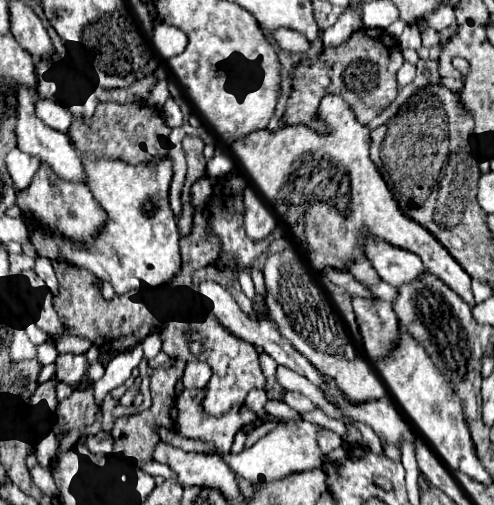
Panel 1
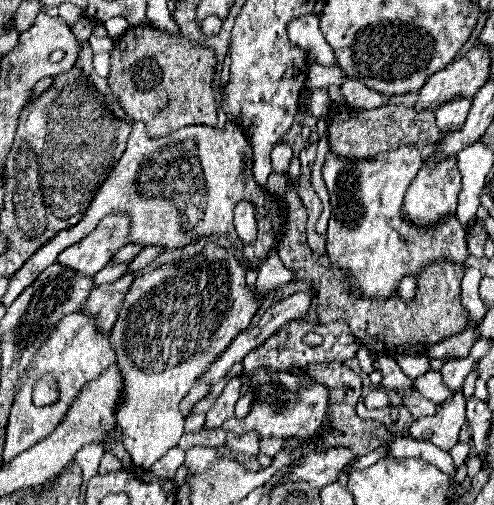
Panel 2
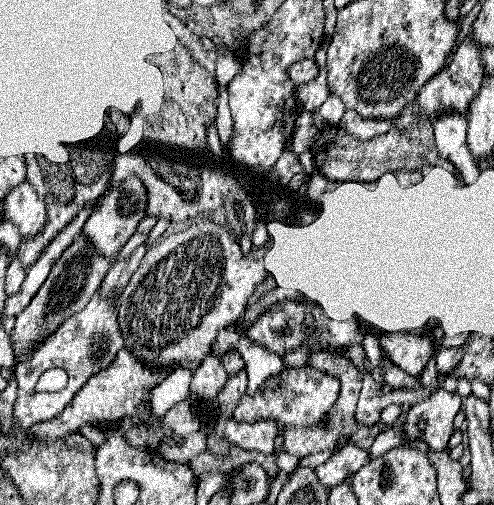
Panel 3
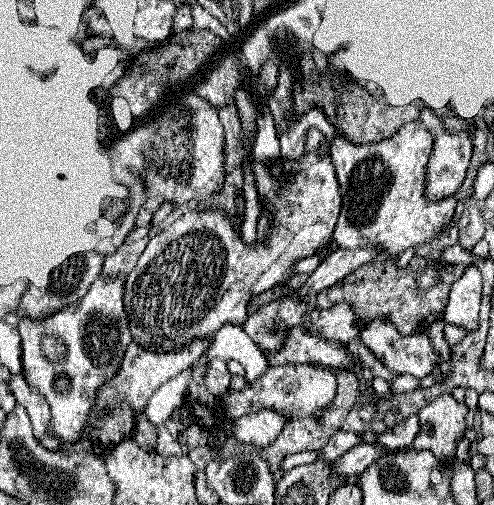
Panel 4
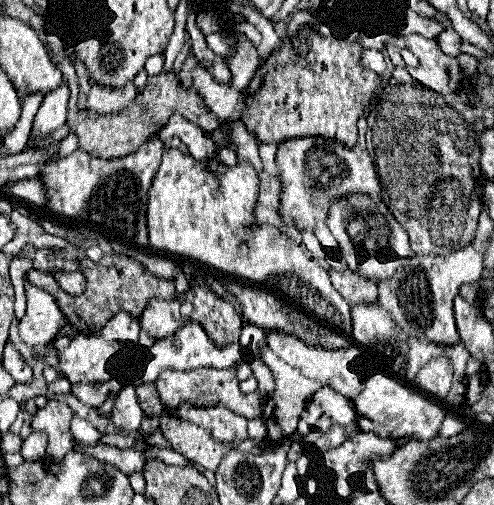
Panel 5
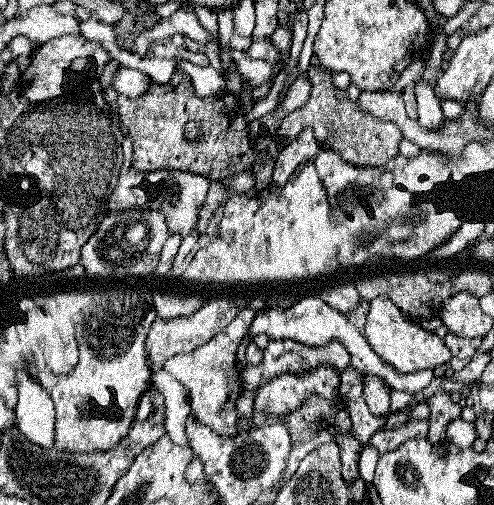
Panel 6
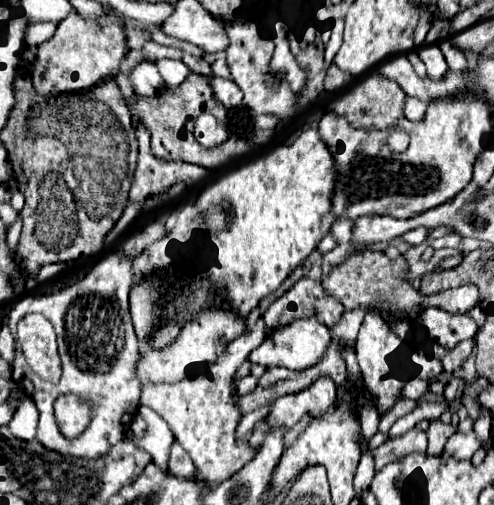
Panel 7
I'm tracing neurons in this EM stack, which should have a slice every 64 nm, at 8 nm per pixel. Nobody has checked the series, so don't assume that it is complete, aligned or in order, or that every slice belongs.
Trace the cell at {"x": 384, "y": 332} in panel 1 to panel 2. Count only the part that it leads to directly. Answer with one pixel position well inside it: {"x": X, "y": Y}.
{"x": 105, "y": 300}

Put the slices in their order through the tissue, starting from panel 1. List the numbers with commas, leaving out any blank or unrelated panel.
1, 2, 3, 4, 5, 6, 7

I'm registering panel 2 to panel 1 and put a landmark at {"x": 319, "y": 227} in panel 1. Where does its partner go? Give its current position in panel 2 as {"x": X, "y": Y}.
{"x": 161, "y": 215}

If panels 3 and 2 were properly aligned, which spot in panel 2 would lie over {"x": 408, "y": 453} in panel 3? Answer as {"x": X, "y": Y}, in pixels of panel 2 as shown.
{"x": 415, "y": 460}

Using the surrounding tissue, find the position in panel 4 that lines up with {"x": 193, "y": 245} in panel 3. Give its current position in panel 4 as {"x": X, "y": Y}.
{"x": 190, "y": 242}

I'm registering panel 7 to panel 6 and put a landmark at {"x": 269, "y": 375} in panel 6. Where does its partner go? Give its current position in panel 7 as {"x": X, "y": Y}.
{"x": 262, "y": 405}

